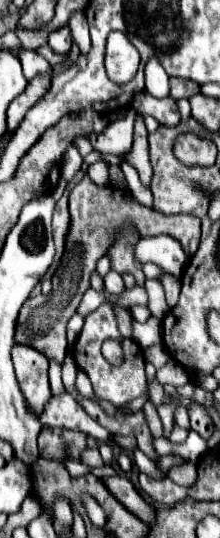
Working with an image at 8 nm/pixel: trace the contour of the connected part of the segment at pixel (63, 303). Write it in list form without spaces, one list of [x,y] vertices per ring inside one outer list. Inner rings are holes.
[[[84,177],[70,193],[70,233],[66,241],[66,251],[62,257],[62,263],[58,271],[52,277],[52,295],[40,295],[30,297],[16,323],[16,343],[28,345],[48,359],[56,359],[58,363],[64,363],[66,357],[66,323],[76,313],[76,307],[84,295],[84,291],[90,287],[90,275],[96,269],[96,261],[106,255],[106,249],[110,247],[114,229],[122,227],[124,221],[130,221],[132,227],[138,231],[140,237],[150,235],[170,235],[182,243],[182,249],[188,255],[194,255],[200,243],[200,219],[192,215],[162,215],[154,209],[148,209],[140,205],[138,201],[124,197],[122,191],[118,191],[114,185],[98,187],[94,181]]]

